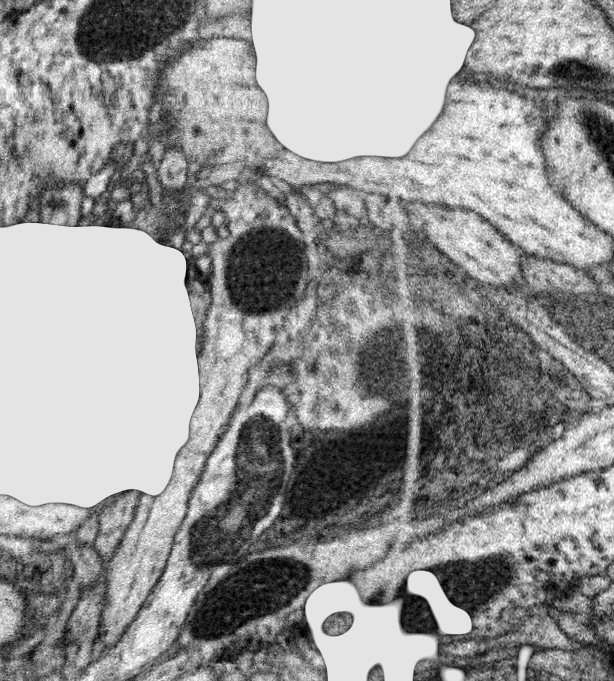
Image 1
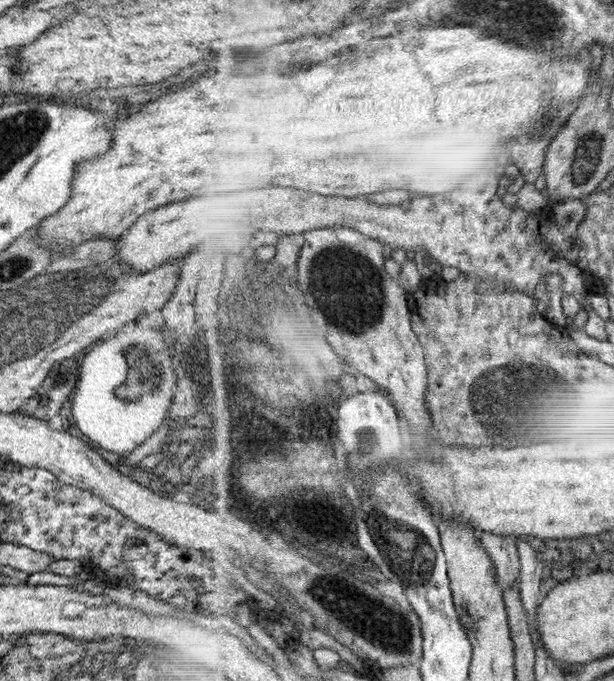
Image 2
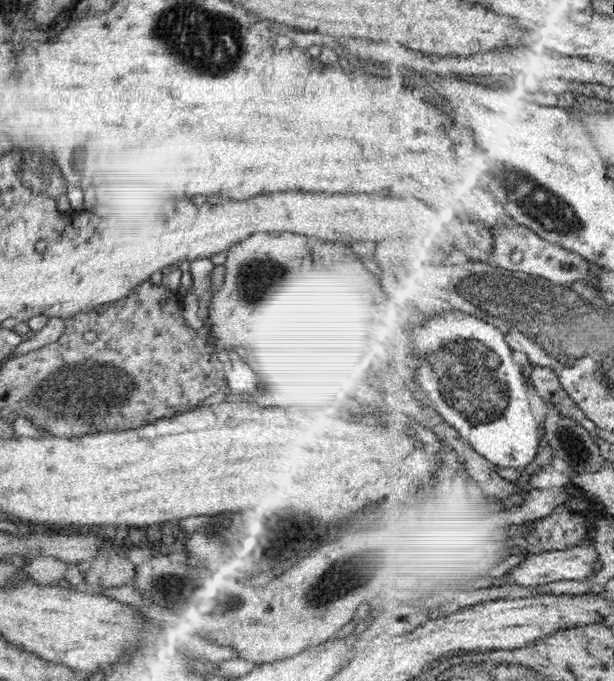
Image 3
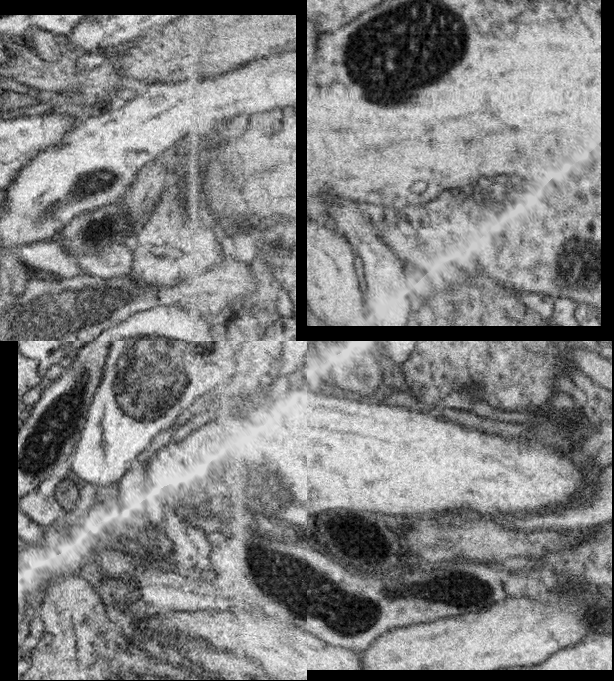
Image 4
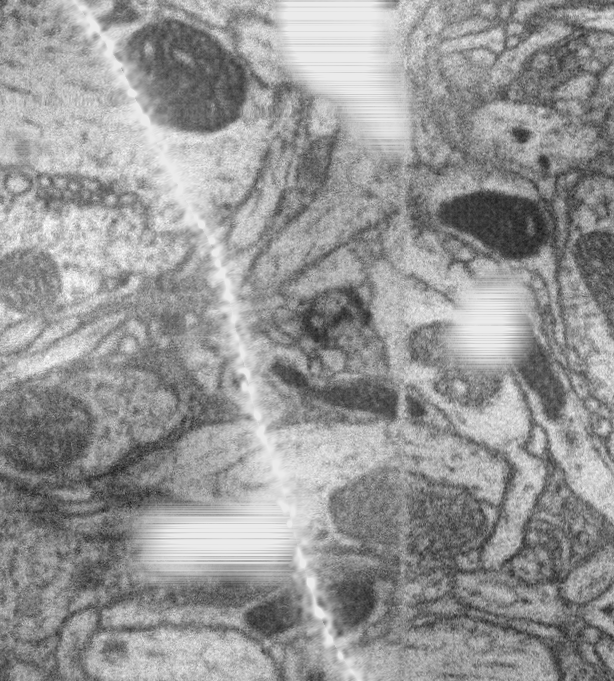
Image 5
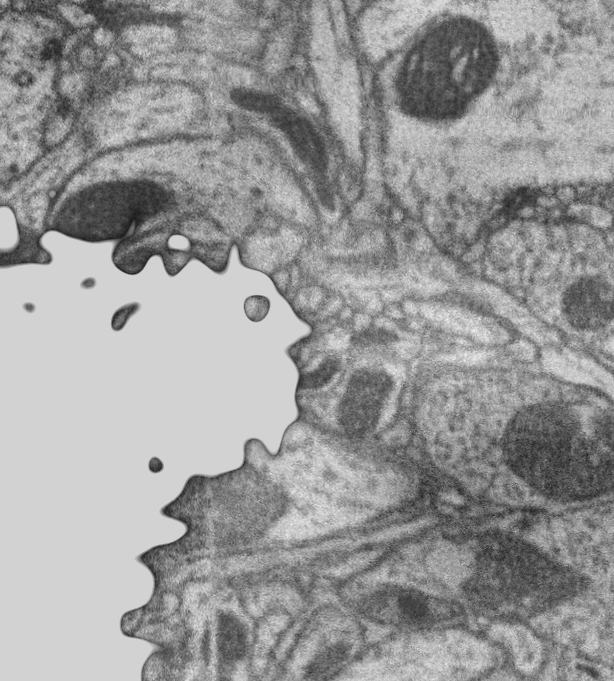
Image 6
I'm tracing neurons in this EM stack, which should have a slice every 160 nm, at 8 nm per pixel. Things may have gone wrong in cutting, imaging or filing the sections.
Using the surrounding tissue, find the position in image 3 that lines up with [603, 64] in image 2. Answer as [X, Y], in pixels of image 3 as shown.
[42, 77]

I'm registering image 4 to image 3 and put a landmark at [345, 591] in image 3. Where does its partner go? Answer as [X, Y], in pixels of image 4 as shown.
[283, 588]

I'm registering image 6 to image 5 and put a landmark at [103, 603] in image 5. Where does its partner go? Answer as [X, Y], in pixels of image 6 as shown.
[517, 608]

